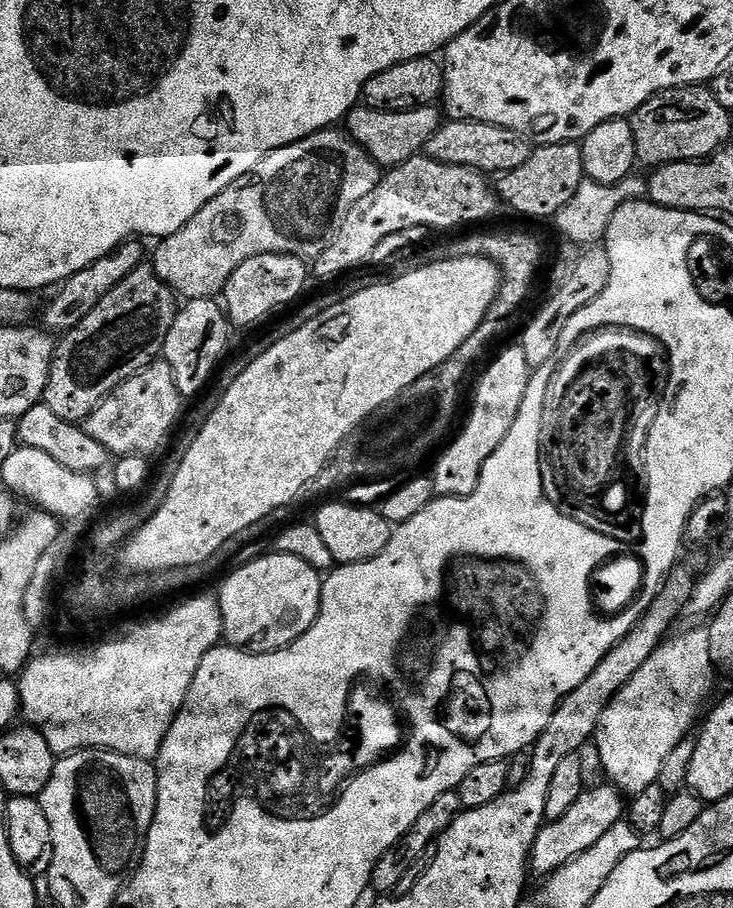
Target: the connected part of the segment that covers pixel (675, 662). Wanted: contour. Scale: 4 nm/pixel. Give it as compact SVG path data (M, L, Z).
M692 628L681 636L675 636L665 639L659 650L642 666L642 670L638 670L638 674L634 674L634 678L630 678L630 682L622 686L622 690L612 699L610 706L606 706L596 727L594 743L598 746L598 754L602 754L605 777L628 798L636 796L642 790L646 790L646 786L659 781L662 762L666 762L670 750L674 750L678 742L689 739L691 732L688 731L692 727L697 727L696 715L712 692L714 667L708 628Z

